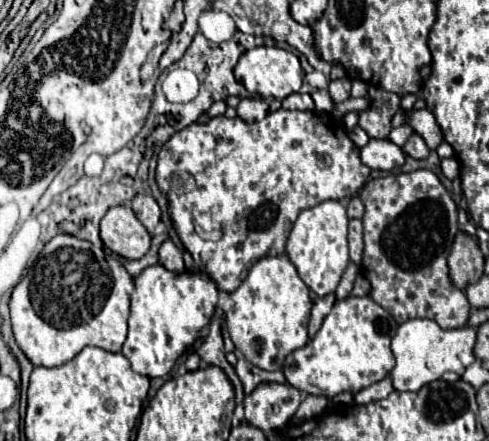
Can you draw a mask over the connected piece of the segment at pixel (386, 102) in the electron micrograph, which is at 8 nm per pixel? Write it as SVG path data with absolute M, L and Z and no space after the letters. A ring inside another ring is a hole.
M369 85L367 99L371 101L365 111L359 113L359 127L373 139L387 139L391 131L391 119L399 109L399 97L383 87Z

